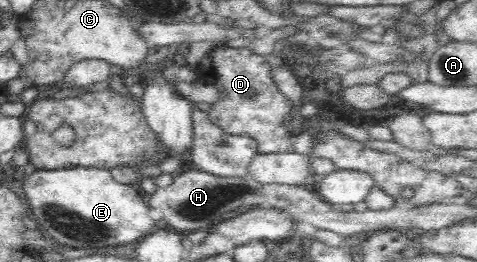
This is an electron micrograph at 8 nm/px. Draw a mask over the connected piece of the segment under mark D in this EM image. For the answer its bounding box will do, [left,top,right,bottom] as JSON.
[197,46,293,153]

